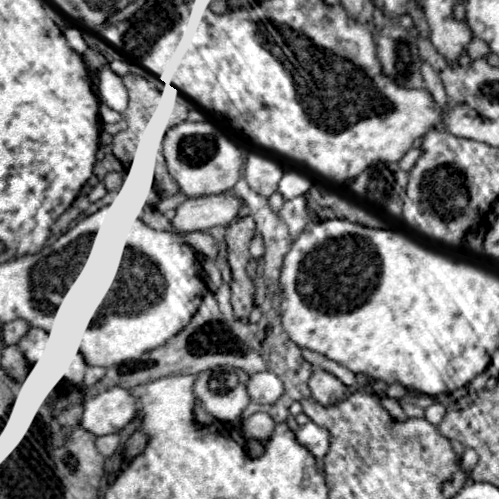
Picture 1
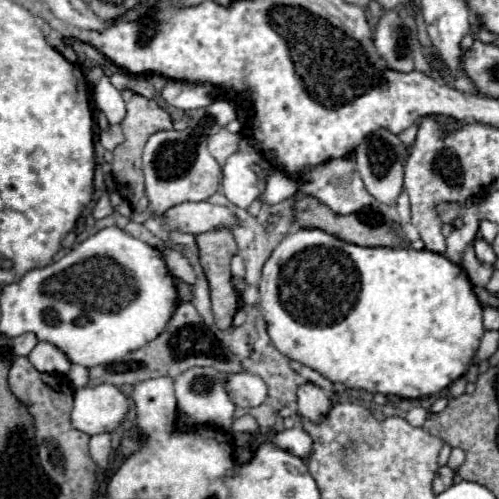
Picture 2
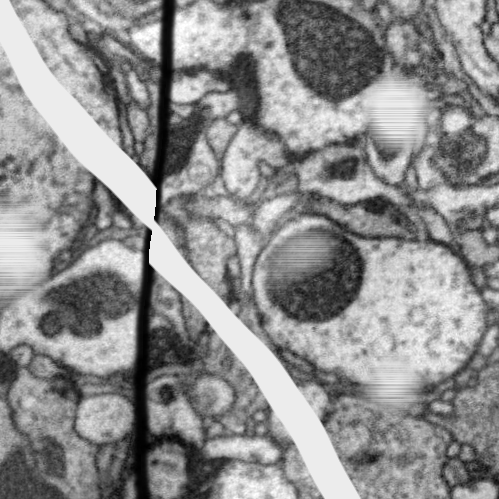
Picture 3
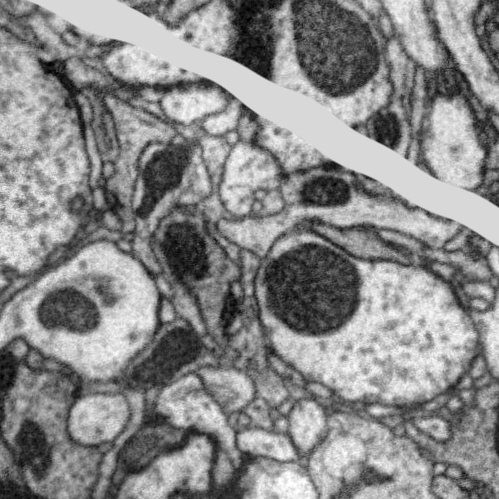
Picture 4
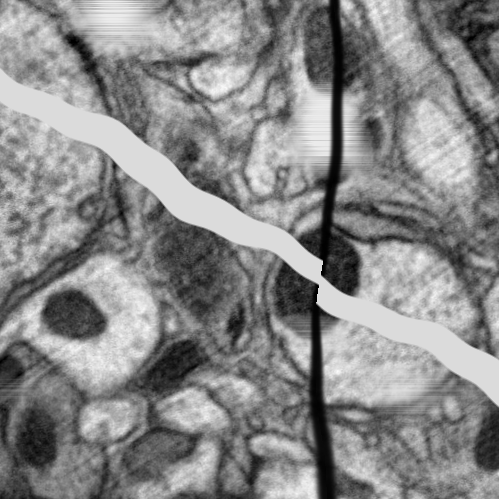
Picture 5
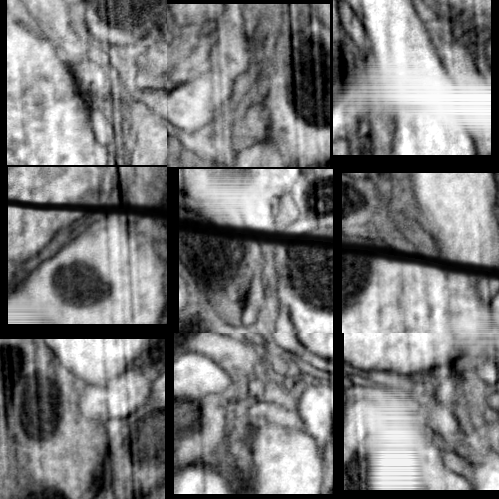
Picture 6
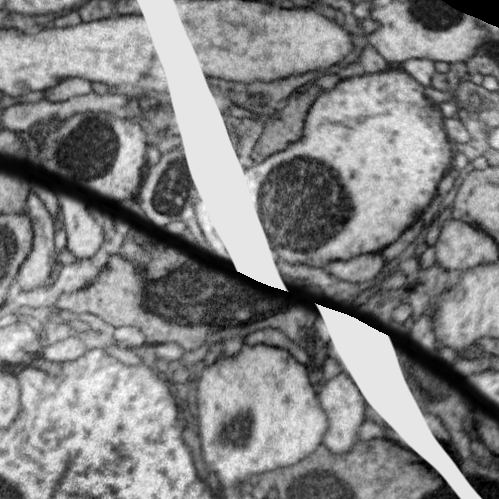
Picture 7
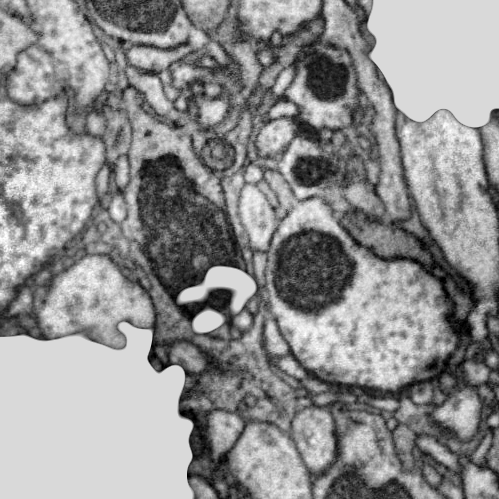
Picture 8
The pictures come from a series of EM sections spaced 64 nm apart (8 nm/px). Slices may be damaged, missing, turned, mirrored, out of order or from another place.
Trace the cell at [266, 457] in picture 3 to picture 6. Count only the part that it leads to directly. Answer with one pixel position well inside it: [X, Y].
[261, 415]

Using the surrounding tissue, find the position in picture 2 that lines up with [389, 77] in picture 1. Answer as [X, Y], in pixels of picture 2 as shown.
[386, 55]

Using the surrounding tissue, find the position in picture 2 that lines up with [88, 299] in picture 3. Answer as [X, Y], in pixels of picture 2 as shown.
[87, 288]

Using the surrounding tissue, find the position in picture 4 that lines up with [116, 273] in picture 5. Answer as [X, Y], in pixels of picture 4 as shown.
[109, 266]

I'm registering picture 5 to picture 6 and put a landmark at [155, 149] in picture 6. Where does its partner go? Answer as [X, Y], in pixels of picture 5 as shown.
[171, 120]

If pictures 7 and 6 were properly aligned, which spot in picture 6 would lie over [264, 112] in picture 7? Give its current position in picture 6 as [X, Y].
[392, 235]

